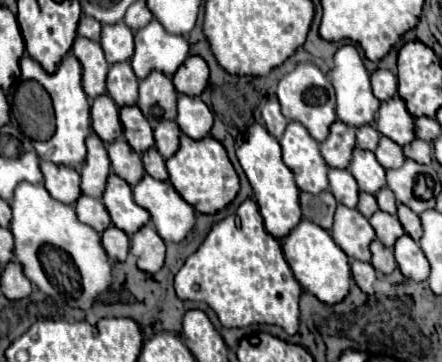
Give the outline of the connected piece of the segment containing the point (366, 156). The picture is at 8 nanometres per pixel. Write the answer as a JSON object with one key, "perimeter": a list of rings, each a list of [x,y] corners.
{"perimeter":[[[363,148],[353,150],[349,172],[357,180],[359,188],[367,194],[375,194],[385,186],[385,168],[377,162],[375,154],[369,150],[363,150]]]}

